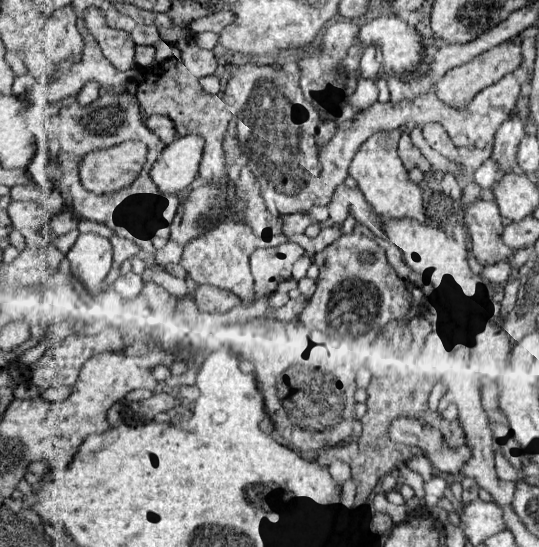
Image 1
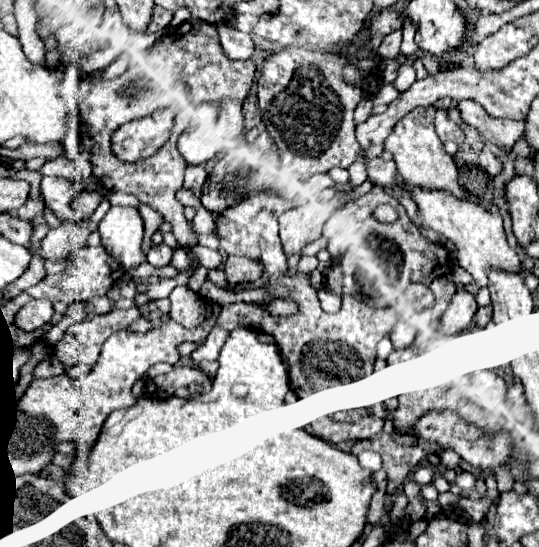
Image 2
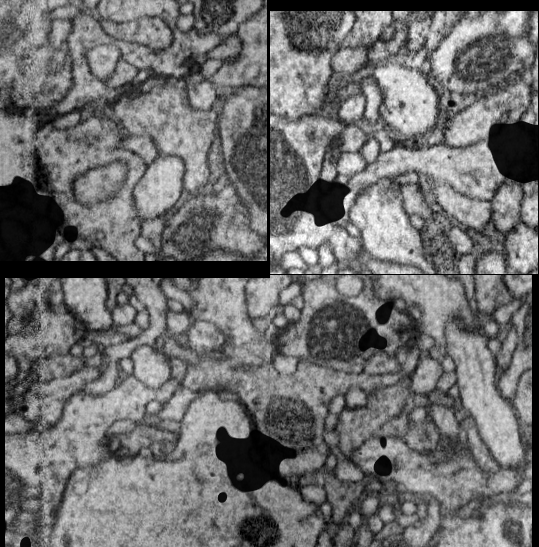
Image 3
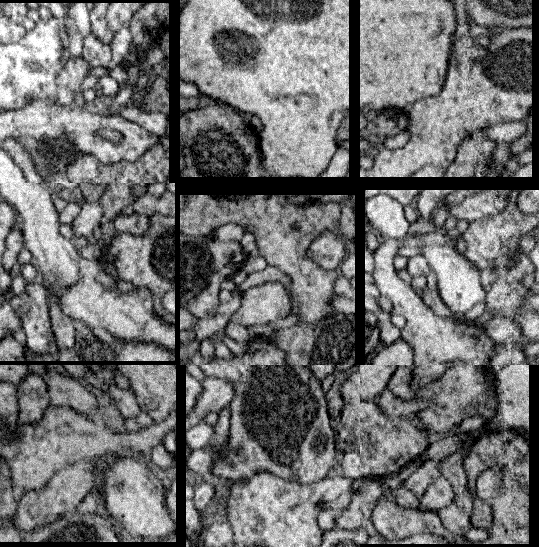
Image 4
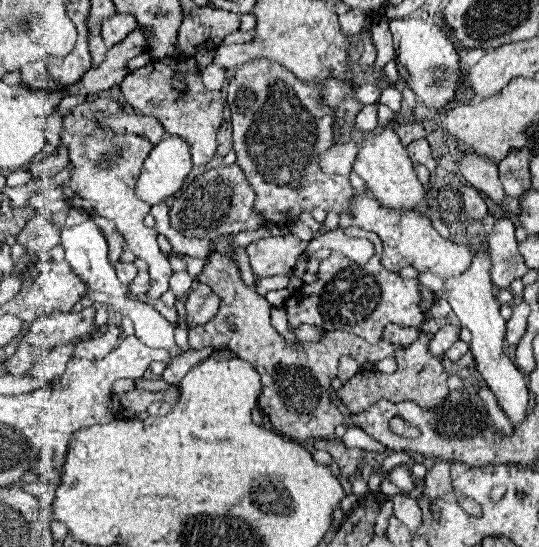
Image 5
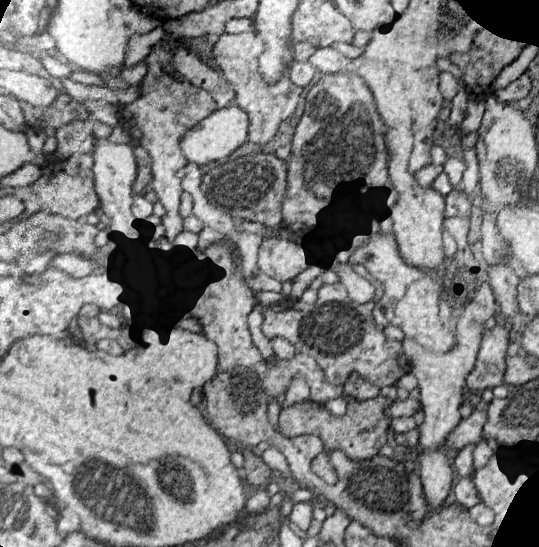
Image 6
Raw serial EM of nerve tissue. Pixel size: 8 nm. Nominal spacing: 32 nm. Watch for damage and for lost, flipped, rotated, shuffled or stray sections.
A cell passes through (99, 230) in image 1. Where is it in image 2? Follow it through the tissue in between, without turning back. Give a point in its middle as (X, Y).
(123, 198)

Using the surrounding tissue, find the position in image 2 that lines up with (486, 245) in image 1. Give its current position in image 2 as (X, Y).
(523, 221)

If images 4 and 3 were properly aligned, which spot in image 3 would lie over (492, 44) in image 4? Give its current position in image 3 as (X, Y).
(18, 514)

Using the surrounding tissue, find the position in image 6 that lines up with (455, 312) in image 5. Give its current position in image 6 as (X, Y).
(420, 389)

